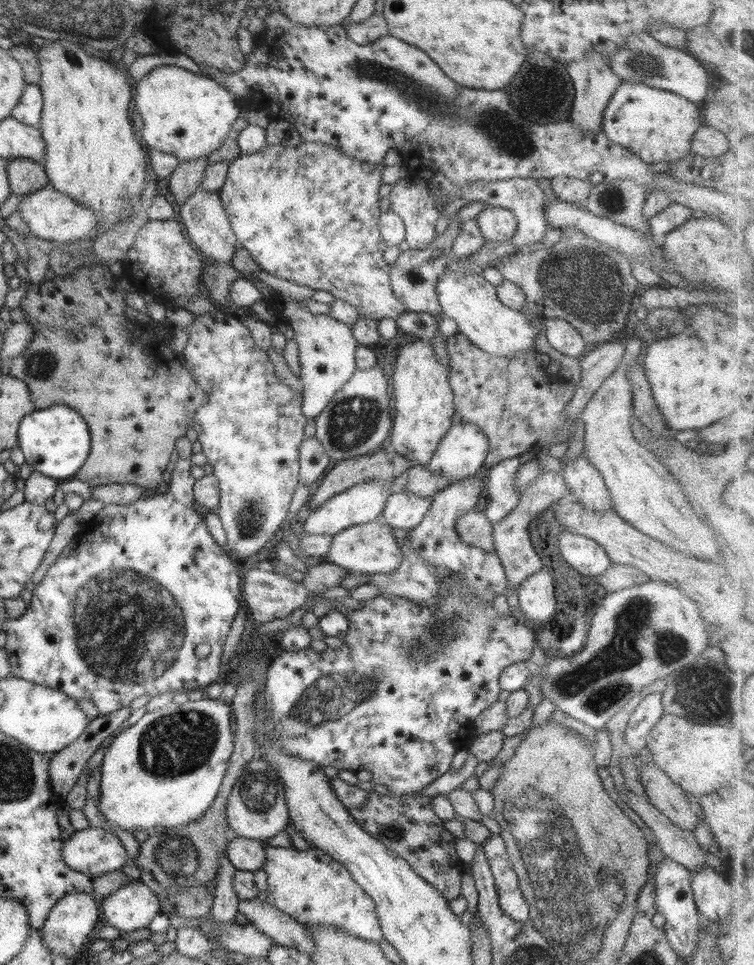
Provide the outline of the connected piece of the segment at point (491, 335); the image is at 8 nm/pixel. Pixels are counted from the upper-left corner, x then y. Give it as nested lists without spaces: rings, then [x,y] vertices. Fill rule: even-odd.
[[[446,269],[436,283],[436,292],[444,314],[458,325],[457,332],[488,354],[514,357],[518,353],[536,349],[538,331],[528,321],[525,312],[502,304],[496,295],[496,287],[481,273],[458,275]]]

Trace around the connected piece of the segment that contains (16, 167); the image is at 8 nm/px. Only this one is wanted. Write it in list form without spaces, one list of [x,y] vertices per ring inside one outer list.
[[[18,157],[8,160],[8,163],[9,188],[14,194],[25,196],[48,186],[48,176],[40,163]]]

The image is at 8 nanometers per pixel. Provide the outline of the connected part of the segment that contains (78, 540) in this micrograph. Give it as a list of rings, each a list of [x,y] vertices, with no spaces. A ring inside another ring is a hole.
[[[178,458],[172,472],[171,482],[160,494],[140,498],[126,505],[105,505],[88,528],[80,532],[64,548],[60,556],[56,558],[56,562],[48,568],[42,582],[31,586],[32,602],[27,604],[26,612],[20,618],[7,617],[1,628],[6,633],[5,650],[9,655],[8,661],[12,676],[54,690],[61,690],[73,699],[88,698],[95,703],[100,715],[107,715],[114,710],[130,706],[134,698],[144,696],[144,694],[153,697],[170,691],[188,693],[192,690],[202,690],[205,686],[208,687],[216,682],[218,676],[222,676],[221,658],[225,646],[224,641],[241,608],[241,577],[238,570],[239,564],[235,563],[231,556],[227,555],[227,552],[214,541],[206,522],[203,522],[203,516],[199,512],[193,493],[193,486],[197,479],[191,473],[192,465],[190,458]],[[199,644],[210,646],[210,654],[202,660],[196,656],[196,647]]]

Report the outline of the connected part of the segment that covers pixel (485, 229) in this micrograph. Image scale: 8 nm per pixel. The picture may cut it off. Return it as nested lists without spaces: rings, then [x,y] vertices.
[[[488,206],[474,220],[487,241],[503,243],[516,234],[517,220],[511,210]]]

